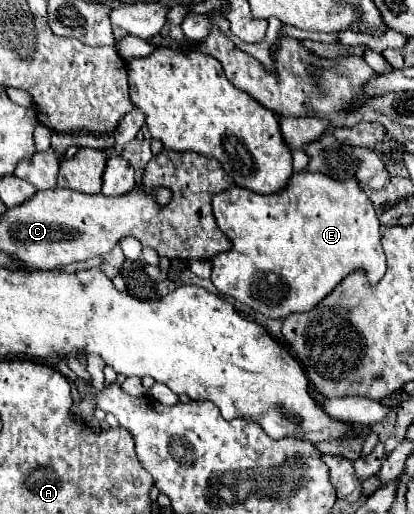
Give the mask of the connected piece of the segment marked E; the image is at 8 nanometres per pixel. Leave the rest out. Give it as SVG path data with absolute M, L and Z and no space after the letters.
M302 171L294 173L290 185L274 195L258 195L254 191L232 185L212 199L216 223L230 239L232 247L210 259L212 283L220 293L232 295L268 319L284 319L290 313L314 309L334 287L352 271L366 271L368 283L374 287L386 271L386 257L380 247L378 215L368 195L354 181L334 181L328 175Z

